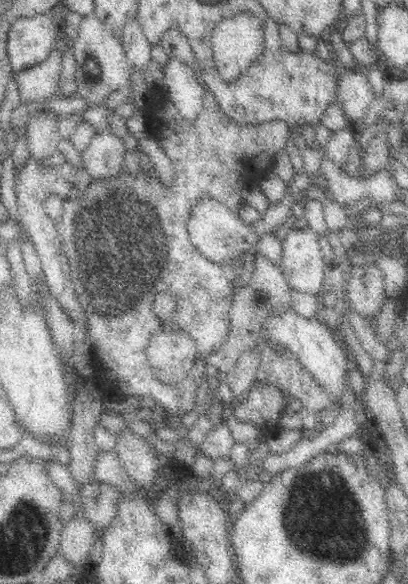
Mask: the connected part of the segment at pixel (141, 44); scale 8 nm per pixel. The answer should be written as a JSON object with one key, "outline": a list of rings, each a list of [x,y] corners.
{"outline":[[[138,19],[128,20],[121,35],[126,63],[131,71],[137,69],[141,73],[151,60],[151,44],[142,33]]]}

